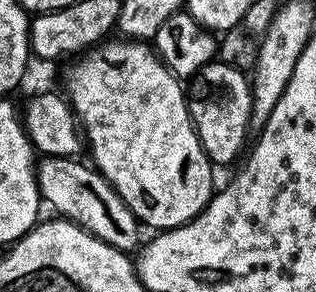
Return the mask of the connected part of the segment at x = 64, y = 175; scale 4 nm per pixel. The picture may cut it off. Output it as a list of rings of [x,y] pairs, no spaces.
[[[43,156],[38,161],[35,177],[39,183],[39,194],[44,205],[52,208],[52,213],[62,219],[72,220],[89,234],[101,238],[109,246],[128,254],[140,247],[139,219],[129,210],[126,202],[113,190],[113,186],[103,177],[98,168],[82,159],[69,156]]]

